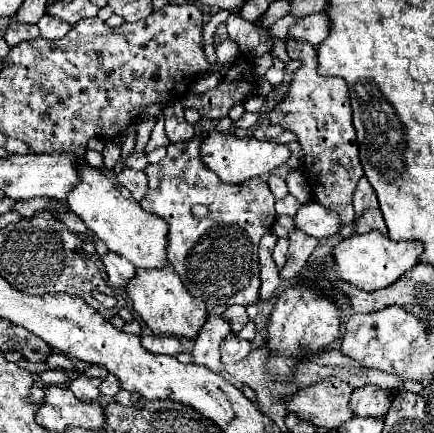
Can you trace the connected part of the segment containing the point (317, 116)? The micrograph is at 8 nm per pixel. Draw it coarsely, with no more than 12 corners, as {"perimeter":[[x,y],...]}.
{"perimeter":[[286,39],[304,65],[270,111],[296,133],[314,199],[354,221],[364,175],[348,85],[316,73],[316,49]]}

